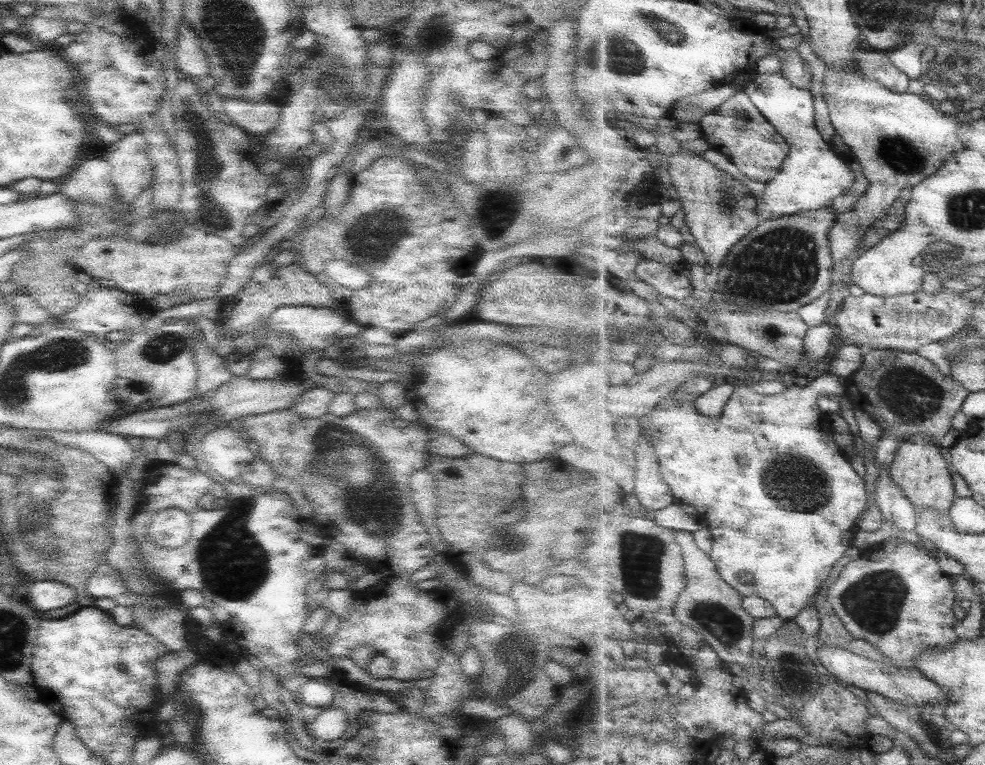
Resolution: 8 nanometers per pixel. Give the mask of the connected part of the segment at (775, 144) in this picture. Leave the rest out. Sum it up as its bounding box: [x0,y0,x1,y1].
[700,90,791,182]

